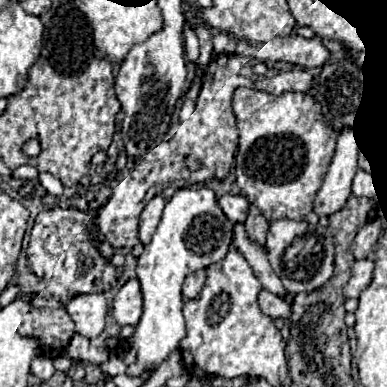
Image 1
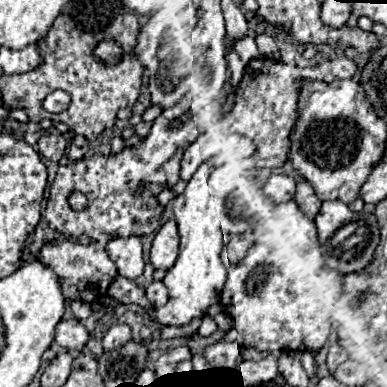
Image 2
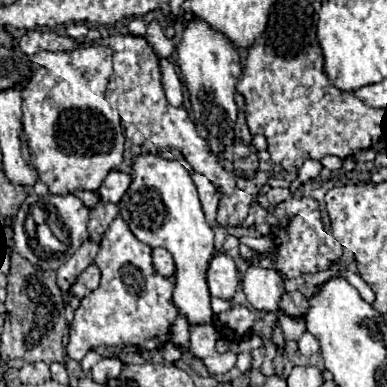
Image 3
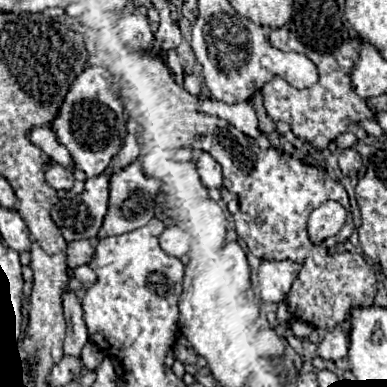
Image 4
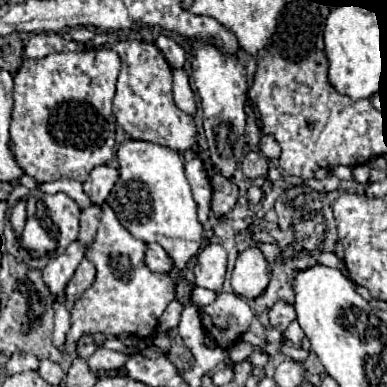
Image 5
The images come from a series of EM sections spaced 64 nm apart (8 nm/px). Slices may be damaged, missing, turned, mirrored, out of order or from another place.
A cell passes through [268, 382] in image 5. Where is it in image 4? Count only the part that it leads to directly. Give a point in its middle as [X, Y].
[268, 343]

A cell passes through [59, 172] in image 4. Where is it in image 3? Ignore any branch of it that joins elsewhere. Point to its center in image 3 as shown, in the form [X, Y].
[17, 157]

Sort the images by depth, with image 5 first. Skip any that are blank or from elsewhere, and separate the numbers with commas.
5, 3, 1, 2, 4

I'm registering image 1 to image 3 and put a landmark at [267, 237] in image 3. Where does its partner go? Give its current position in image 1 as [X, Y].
[88, 258]

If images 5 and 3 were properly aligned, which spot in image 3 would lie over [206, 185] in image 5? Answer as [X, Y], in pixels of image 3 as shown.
[215, 191]

